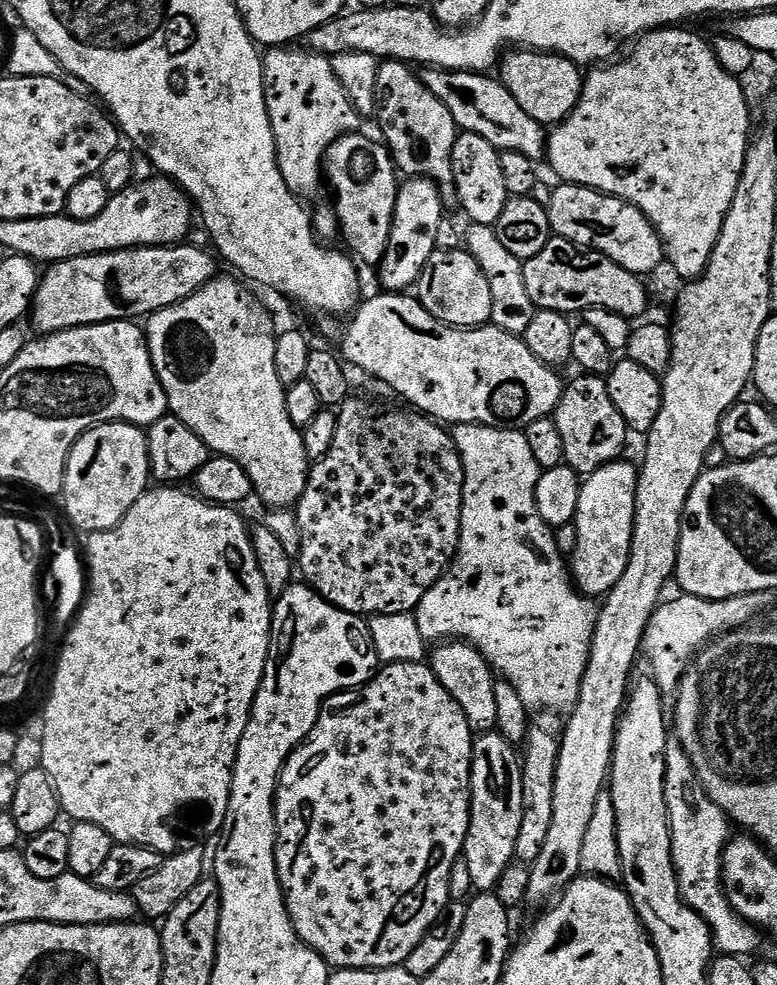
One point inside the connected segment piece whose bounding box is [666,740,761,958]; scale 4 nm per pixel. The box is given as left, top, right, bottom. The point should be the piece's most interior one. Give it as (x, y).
(699, 827)

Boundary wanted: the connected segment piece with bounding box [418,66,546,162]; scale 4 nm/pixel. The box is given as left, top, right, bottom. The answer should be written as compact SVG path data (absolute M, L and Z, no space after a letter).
M427 66L421 67L418 75L420 81L426 86L426 90L430 90L430 94L434 94L434 98L441 100L446 106L446 110L450 110L450 114L454 114L454 122L460 132L478 134L482 138L486 138L486 142L490 142L490 146L499 148L501 152L526 154L526 158L537 162L545 159L545 125L534 122L534 118L530 118L530 114L526 114L526 110L522 110L522 106L518 106L518 98L514 98L514 94L510 94L510 90L506 90L506 86L495 75L482 72L447 72L444 68Z

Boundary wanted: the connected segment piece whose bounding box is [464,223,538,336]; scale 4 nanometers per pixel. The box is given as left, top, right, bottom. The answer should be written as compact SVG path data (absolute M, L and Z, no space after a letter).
M469 223L464 230L464 246L478 262L486 274L491 290L491 323L503 332L522 336L537 308L533 306L530 294L526 291L523 261L511 254L499 241L495 227L488 224Z

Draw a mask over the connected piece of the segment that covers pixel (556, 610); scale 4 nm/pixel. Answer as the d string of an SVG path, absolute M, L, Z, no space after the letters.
M457 424L451 433L464 467L460 545L443 578L426 590L415 610L418 630L422 630L426 642L444 642L451 638L475 646L486 662L518 690L522 706L530 710L571 709L578 702L582 678L586 674L598 608L577 589L566 556L556 545L553 529L542 522L538 514L536 487L542 469L521 429Z

